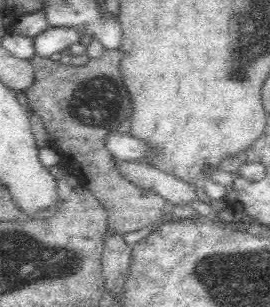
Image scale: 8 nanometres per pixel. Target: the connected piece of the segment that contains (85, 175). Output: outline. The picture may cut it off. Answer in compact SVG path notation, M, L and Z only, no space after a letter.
M120 49L107 50L99 58L89 59L85 65L76 67L71 63L65 65L59 61L35 55L28 59L35 71L34 84L31 88L24 90L30 108L44 122L48 134L48 146L58 152L62 164L68 167L79 184L91 190L91 194L94 194L94 197L107 209L108 229L106 232L108 234L111 232L127 234L127 232L141 230L145 226L155 224L161 218L165 218L173 209L175 210L174 205L167 202L167 199L158 192L144 190L138 184L130 182L121 173L117 159L106 149L107 136L117 132L119 124L129 120L129 116L131 116L131 98L127 96L129 91L126 89L126 83L121 76L121 60L122 50Z

